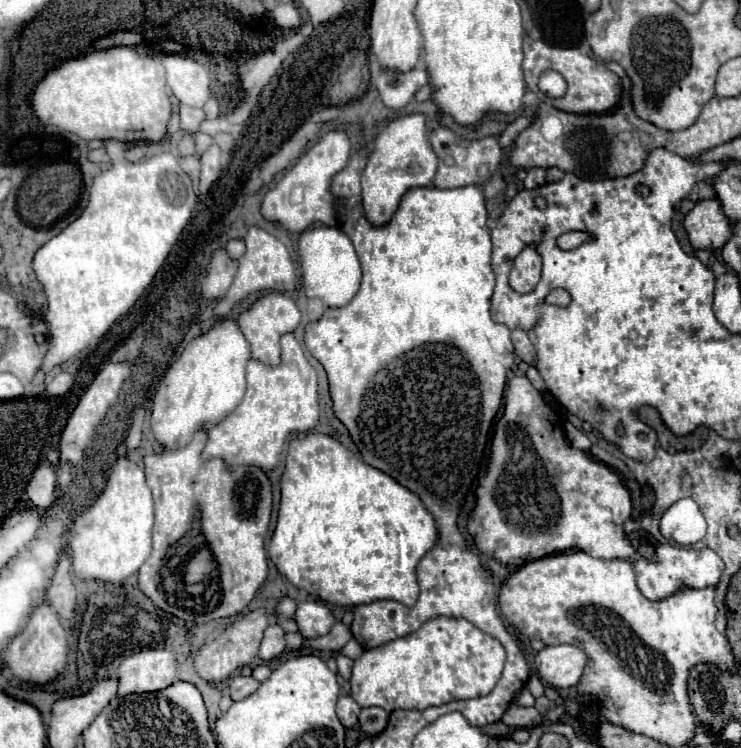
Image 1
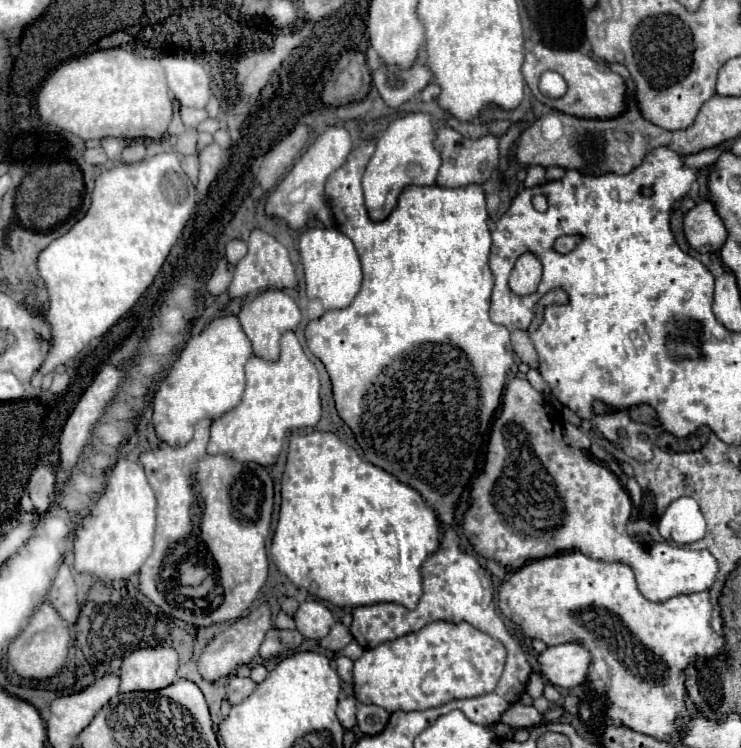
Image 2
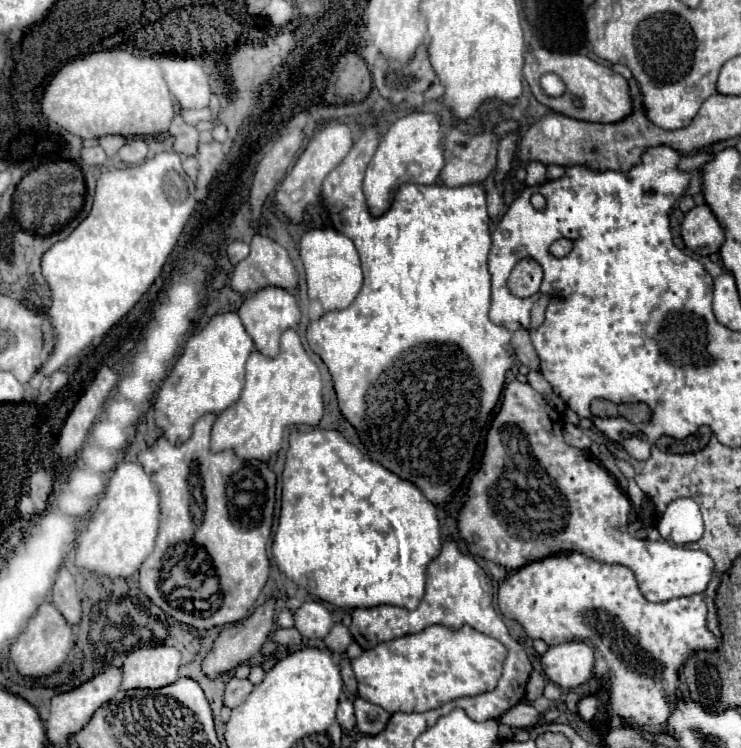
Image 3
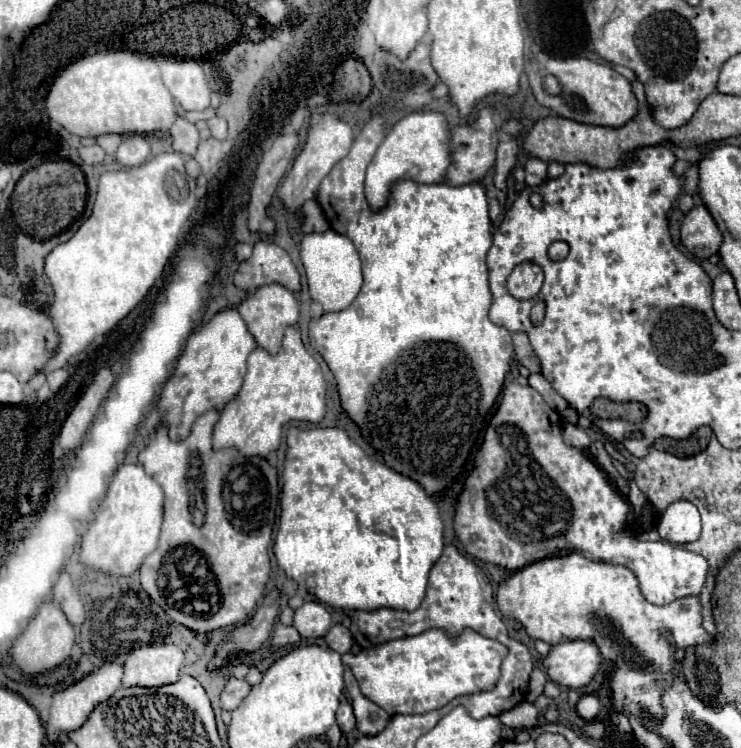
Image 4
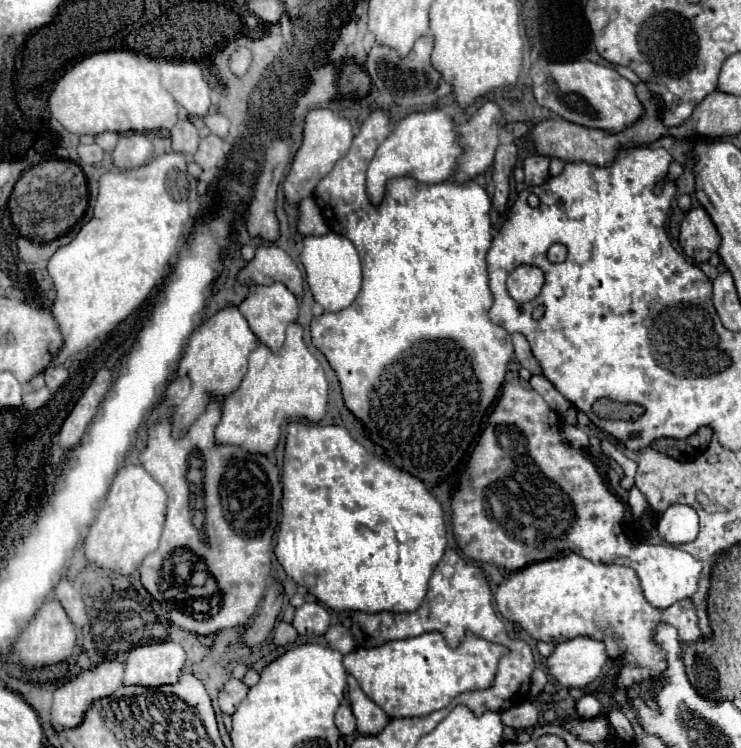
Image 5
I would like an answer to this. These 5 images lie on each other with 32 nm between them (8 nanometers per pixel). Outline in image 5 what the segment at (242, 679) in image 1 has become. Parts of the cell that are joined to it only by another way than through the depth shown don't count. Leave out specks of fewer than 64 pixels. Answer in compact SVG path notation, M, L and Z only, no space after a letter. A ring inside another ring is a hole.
M230 678L224 686L224 690L218 696L220 702L220 710L226 714L234 714L234 708L238 708L238 704L242 702L242 698L248 694L248 686L242 680Z

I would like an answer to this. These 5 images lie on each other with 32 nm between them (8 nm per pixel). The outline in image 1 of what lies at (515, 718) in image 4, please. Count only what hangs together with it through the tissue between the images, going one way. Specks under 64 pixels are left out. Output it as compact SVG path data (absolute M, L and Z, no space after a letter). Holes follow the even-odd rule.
M510 704L502 716L502 722L510 728L534 728L542 722L542 716L536 708L524 708L518 704Z

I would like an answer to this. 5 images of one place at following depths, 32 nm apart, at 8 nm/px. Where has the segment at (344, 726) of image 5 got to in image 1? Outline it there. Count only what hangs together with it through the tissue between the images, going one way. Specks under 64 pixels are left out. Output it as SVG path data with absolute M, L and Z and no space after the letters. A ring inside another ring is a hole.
M340 696L338 704L336 704L336 714L340 718L340 722L346 728L354 728L358 722L358 714L360 714L360 706L350 698L350 696Z

